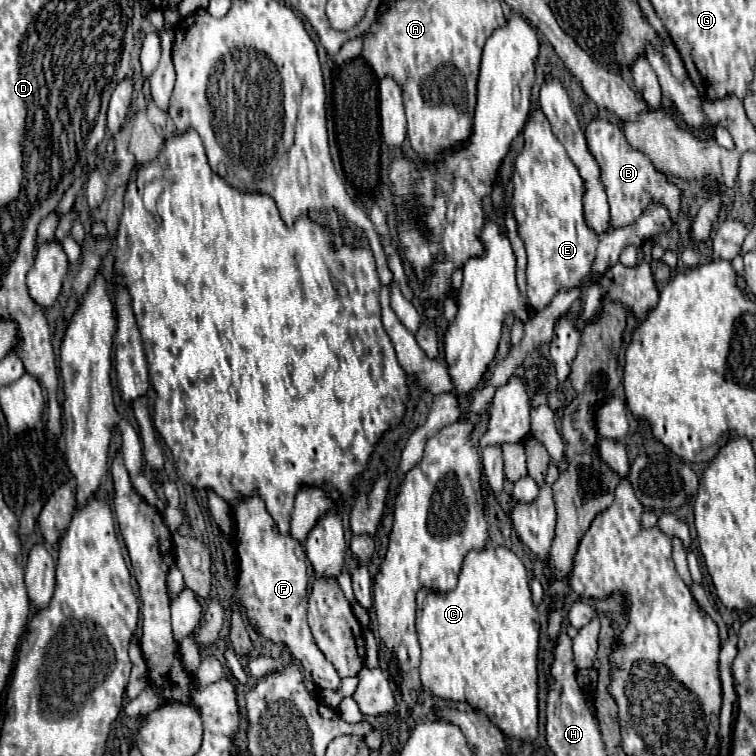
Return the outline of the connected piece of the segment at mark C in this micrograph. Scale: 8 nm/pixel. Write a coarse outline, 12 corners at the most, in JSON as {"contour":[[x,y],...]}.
{"contour":[[519,556],[416,594],[419,676],[537,738],[539,613]]}

